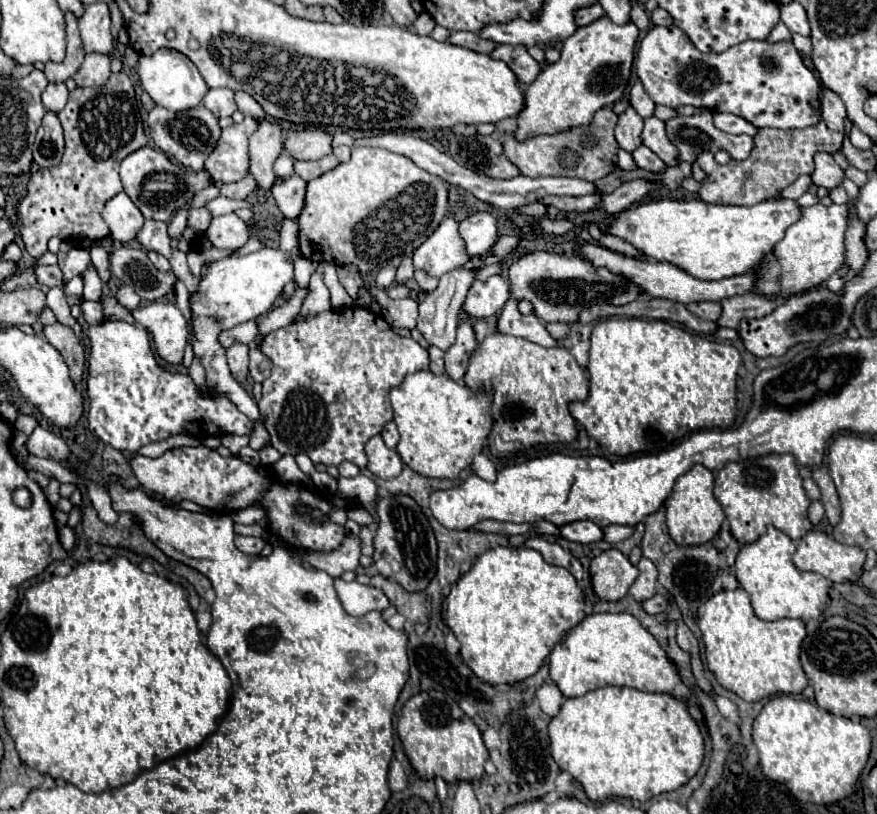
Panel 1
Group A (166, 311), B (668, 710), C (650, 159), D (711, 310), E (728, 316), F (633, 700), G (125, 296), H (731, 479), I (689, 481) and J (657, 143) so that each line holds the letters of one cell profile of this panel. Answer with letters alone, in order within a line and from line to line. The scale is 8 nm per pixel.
A
B F
C
D
E
G
H
I
J

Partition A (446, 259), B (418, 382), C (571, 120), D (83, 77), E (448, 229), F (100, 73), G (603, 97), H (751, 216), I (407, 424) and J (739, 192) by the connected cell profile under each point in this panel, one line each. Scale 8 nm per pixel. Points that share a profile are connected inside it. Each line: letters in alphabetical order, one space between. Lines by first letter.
A E
B I
C G
D F
H
J

